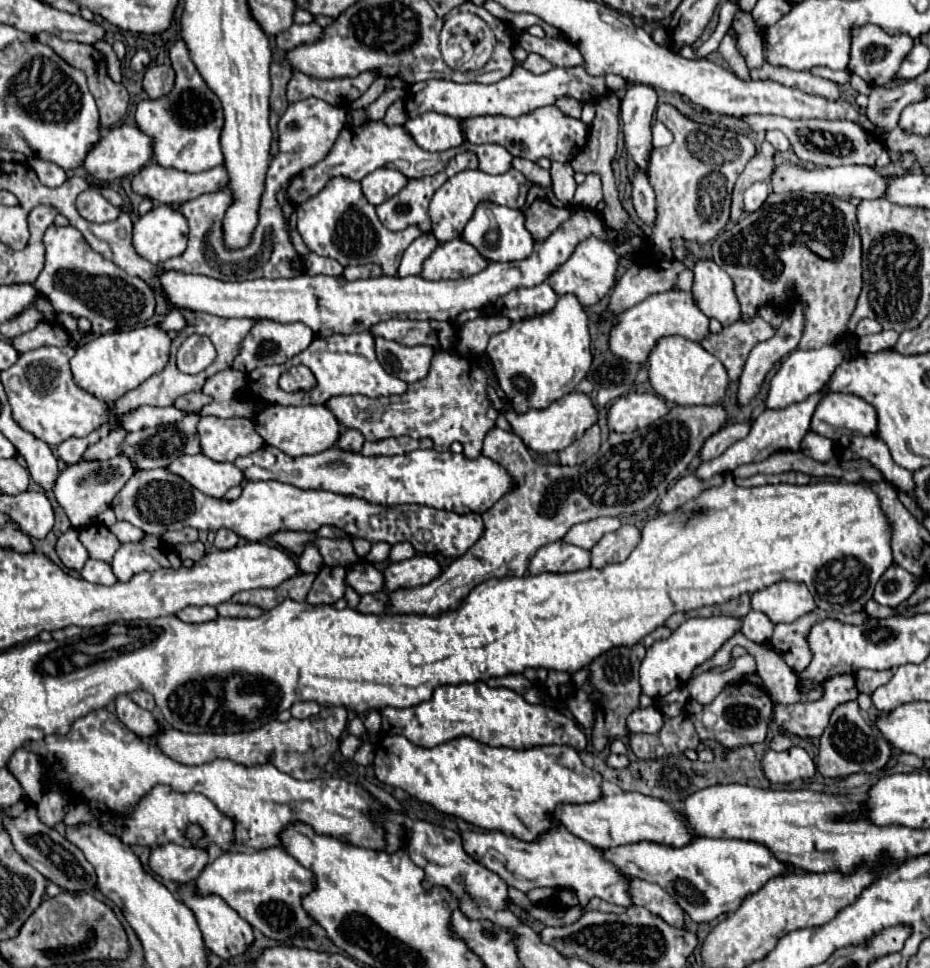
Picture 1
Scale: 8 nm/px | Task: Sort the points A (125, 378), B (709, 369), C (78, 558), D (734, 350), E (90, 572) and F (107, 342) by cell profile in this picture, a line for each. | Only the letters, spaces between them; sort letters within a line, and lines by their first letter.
A F
B
C
D
E

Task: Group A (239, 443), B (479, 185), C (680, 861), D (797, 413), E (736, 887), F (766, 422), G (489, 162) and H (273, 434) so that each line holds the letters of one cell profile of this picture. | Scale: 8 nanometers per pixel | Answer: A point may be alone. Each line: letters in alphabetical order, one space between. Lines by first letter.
A
B
C E
D F
G
H

